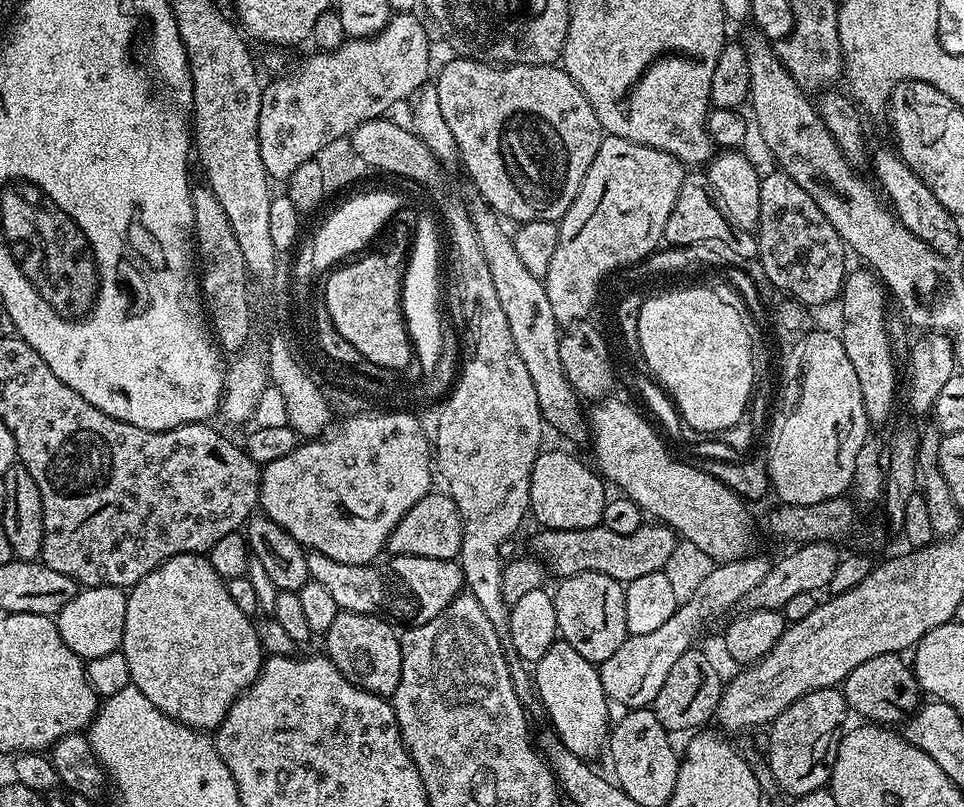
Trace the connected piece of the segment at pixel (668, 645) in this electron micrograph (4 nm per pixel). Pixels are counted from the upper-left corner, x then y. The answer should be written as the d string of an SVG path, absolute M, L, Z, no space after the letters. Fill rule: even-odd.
M749 555L743 560L725 560L719 566L710 570L710 574L699 584L698 590L689 600L677 607L670 622L664 623L660 629L650 634L629 636L606 658L606 662L599 664L602 690L608 695L613 705L621 704L621 709L647 708L655 700L658 690L662 690L662 682L666 682L666 674L674 667L674 662L682 658L689 648L697 643L696 635L711 622L715 616L730 608L735 609L762 578L766 578L770 567L770 560L764 556Z

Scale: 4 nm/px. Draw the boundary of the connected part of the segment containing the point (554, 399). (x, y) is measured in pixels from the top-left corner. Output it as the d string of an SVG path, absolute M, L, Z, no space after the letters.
M479 194L473 195L473 200L467 201L466 207L476 227L478 246L482 246L482 258L486 258L486 266L490 266L490 278L494 282L494 291L498 293L498 302L506 313L514 346L517 347L518 354L530 373L534 390L537 391L538 404L545 423L566 439L587 445L590 440L590 420L586 412L580 409L581 397L576 395L562 370L560 325L551 309L543 279L526 270L526 265L518 258L518 250L514 250L509 229L500 225L501 217L493 212Z

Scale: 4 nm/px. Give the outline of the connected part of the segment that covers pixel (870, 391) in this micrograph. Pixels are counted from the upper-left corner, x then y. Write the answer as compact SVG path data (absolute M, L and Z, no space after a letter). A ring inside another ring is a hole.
M864 266L859 267L853 272L851 269L844 277L844 286L839 294L842 330L839 329L838 335L857 373L858 386L861 387L862 402L868 421L871 425L876 426L876 424L884 423L892 412L896 400L896 366L886 322L886 300L888 301L886 288L875 272Z

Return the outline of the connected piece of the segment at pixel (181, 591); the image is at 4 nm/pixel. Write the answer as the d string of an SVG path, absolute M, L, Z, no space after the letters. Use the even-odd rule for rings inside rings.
M194 552L171 556L169 560L161 562L153 572L146 574L146 578L142 578L130 589L127 597L126 626L124 627L122 650L126 654L126 662L130 665L131 687L142 690L142 694L146 694L146 698L150 698L150 702L154 702L154 706L158 706L158 710L162 710L162 714L166 714L171 720L177 720L186 726L201 730L215 730L219 728L220 723L226 718L230 706L242 693L252 687L260 673L260 667L266 659L265 650L258 642L258 634L256 633L253 617L242 614L242 610L238 610L238 605L235 604L234 598L230 598L226 581L215 572L209 557Z

